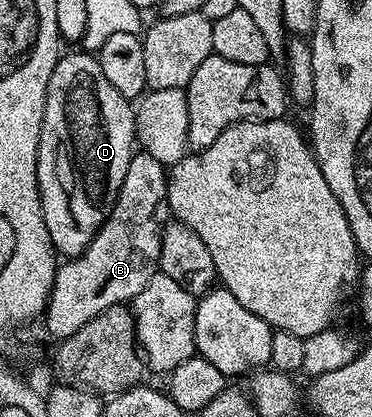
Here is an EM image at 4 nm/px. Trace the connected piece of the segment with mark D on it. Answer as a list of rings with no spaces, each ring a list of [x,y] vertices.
[[[63,54],[56,69],[52,69],[38,146],[38,192],[42,198],[44,225],[48,225],[48,237],[52,237],[55,252],[62,257],[79,255],[92,237],[96,237],[114,207],[120,185],[124,185],[124,173],[128,173],[128,161],[136,150],[135,108],[131,100],[112,89],[93,54],[81,54]]]

